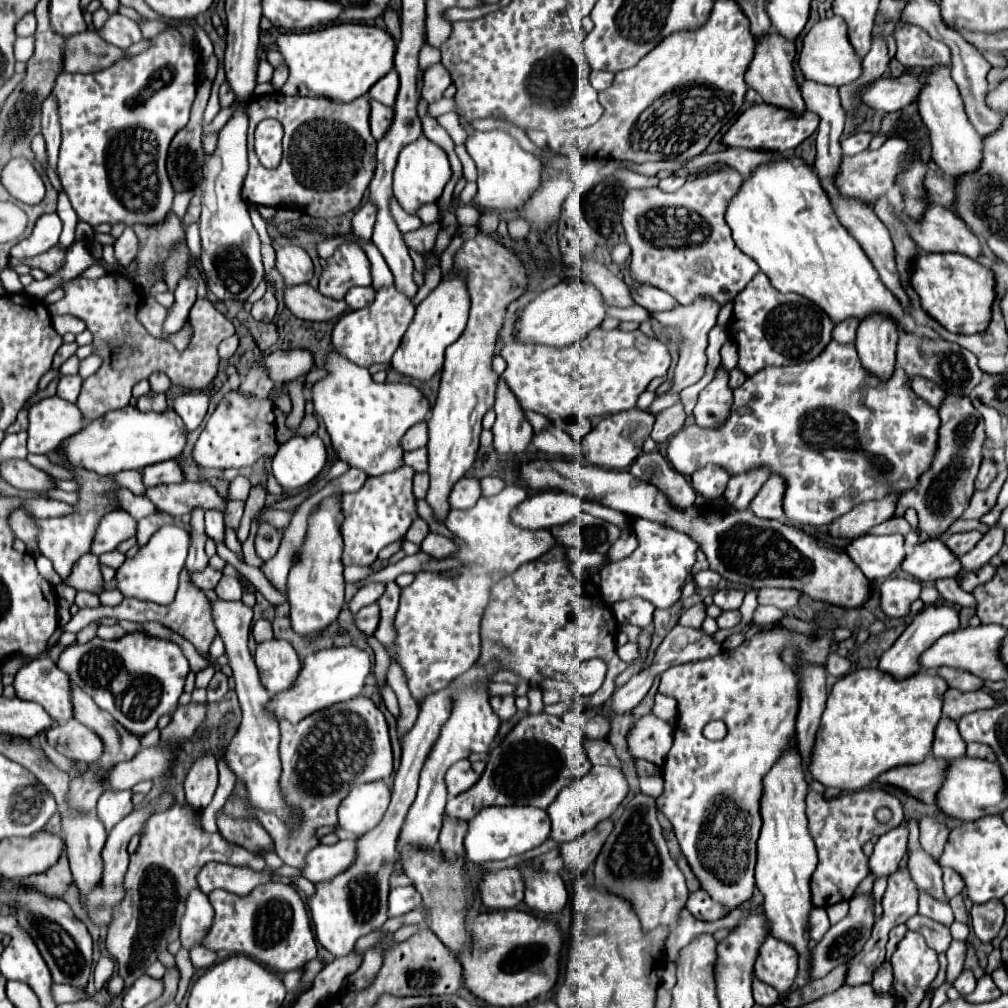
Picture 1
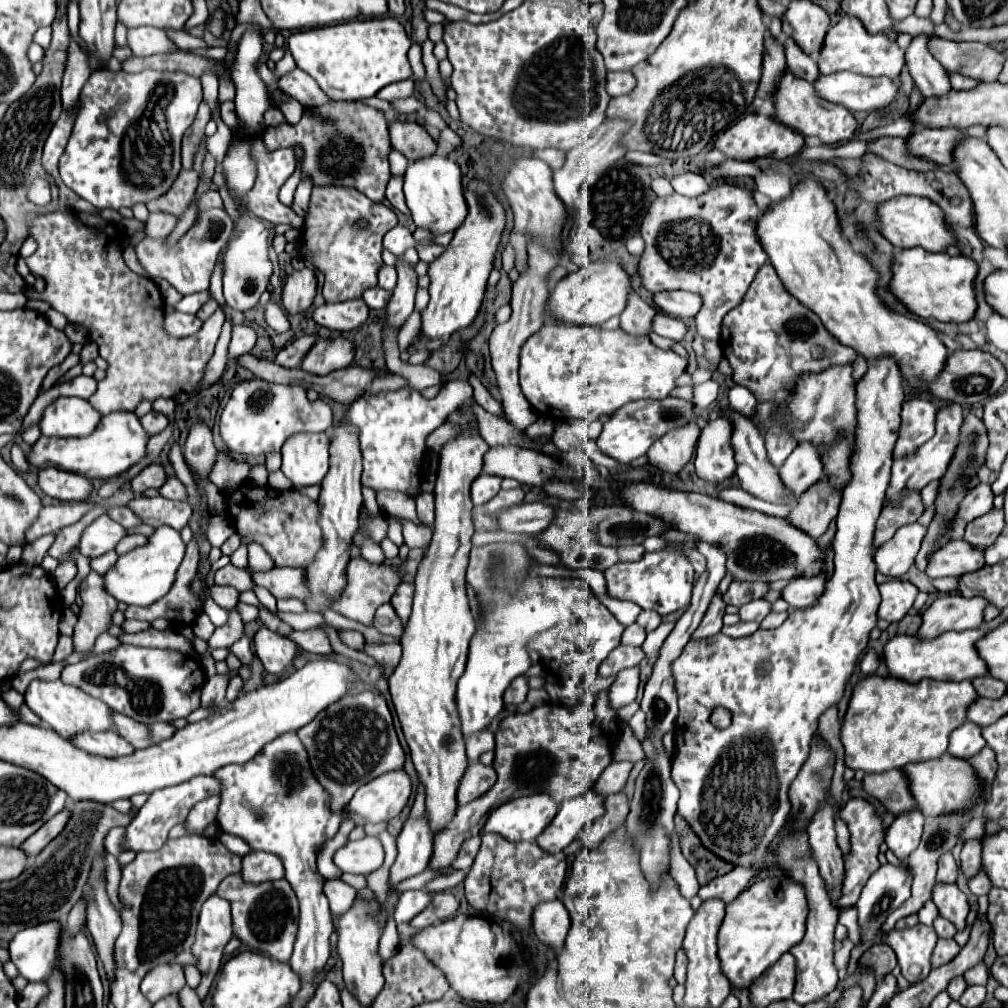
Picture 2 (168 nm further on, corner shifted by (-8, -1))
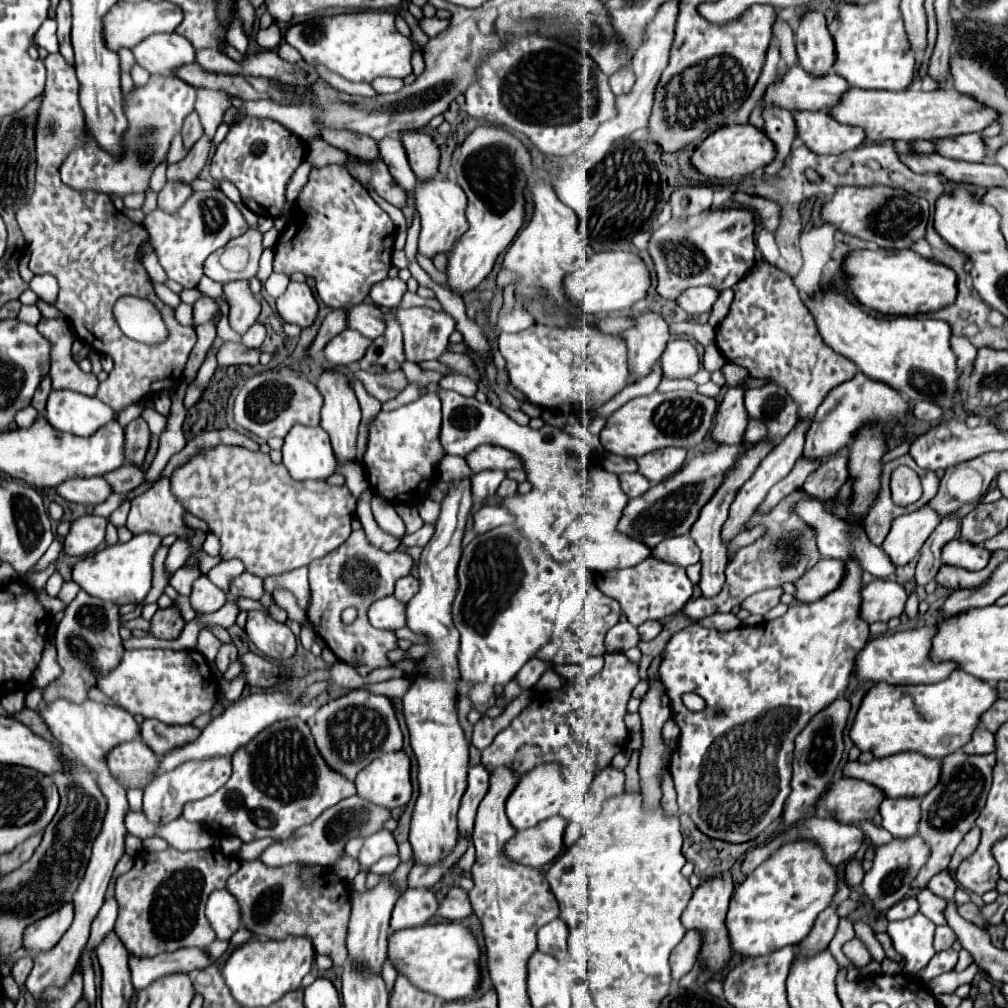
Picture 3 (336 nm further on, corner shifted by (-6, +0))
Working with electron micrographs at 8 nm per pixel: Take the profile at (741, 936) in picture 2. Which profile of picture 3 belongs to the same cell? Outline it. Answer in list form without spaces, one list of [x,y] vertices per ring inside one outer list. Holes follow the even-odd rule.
[[[795,841],[789,843],[787,847],[781,847],[775,851],[775,855],[765,861],[761,867],[757,867],[733,893],[729,911],[727,911],[727,931],[729,931],[729,941],[733,953],[737,953],[743,959],[757,957],[757,955],[769,955],[777,951],[779,947],[787,945],[799,945],[805,935],[811,931],[817,915],[831,903],[831,897],[837,887],[837,873],[835,867],[825,861],[821,855],[821,849],[813,843],[805,841]]]

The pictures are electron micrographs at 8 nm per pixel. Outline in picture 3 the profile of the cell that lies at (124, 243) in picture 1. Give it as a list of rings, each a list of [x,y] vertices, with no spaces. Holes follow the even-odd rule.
[[[165,183],[165,187],[157,195],[157,207],[169,215],[177,213],[179,207],[189,199],[193,189],[183,183]]]

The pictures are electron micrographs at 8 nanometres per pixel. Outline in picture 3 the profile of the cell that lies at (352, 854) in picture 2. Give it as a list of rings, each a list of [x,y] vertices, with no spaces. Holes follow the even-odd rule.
[[[381,829],[381,831],[377,831],[365,839],[357,859],[363,867],[371,867],[375,861],[379,861],[381,857],[391,855],[391,853],[397,853],[397,843],[395,843],[391,831]]]

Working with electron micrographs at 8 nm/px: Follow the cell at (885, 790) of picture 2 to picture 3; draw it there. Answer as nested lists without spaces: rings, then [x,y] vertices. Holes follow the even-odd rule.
[[[843,777],[833,783],[829,795],[821,801],[817,811],[819,817],[837,819],[841,823],[861,823],[869,821],[879,813],[879,805],[885,799],[885,793],[859,779]]]

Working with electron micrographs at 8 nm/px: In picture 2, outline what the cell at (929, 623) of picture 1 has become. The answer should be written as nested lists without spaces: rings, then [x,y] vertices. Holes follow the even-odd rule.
[[[961,594],[941,596],[937,598],[925,612],[923,624],[917,632],[919,638],[935,638],[947,630],[975,630],[983,624],[983,612],[987,608],[987,600],[973,596],[965,598]]]

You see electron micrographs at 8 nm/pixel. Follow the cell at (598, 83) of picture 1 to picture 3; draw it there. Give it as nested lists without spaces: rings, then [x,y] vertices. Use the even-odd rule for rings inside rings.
[[[629,67],[619,69],[619,71],[615,71],[615,73],[609,77],[609,85],[611,85],[611,91],[613,91],[615,95],[621,95],[621,93],[629,91],[629,89],[633,87],[633,83],[635,83],[635,75],[633,75],[633,71],[631,71]]]

